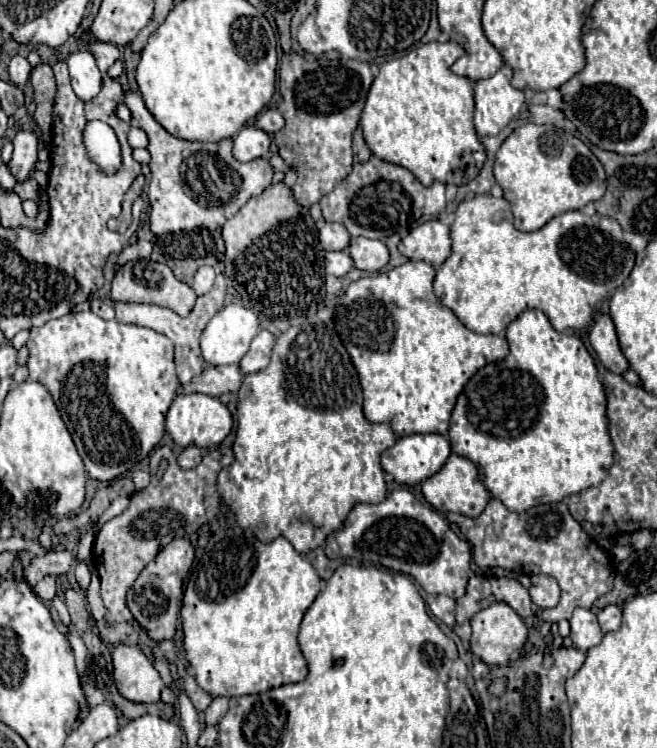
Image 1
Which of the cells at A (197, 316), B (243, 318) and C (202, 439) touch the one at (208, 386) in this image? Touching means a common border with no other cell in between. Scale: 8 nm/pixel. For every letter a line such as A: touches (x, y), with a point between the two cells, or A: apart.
A: touches (195, 378)
B: touches (221, 365)
C: touches (199, 392)

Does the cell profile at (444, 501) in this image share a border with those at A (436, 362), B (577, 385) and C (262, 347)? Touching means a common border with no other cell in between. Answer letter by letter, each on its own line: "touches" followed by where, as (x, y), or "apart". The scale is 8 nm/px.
A: apart
B: touches (477, 470)
C: apart

